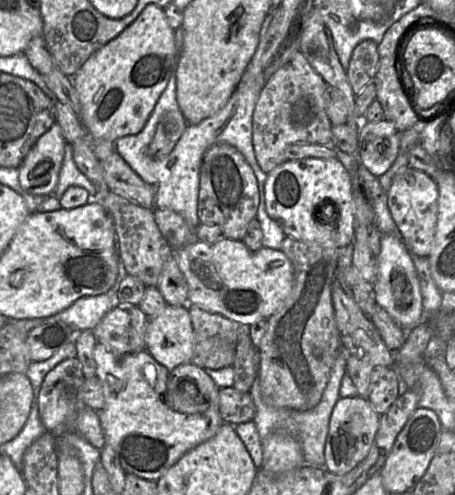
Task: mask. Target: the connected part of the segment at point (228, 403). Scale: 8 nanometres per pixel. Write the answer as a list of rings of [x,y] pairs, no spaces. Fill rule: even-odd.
[[[234,387],[219,390],[219,412],[222,420],[232,425],[253,421],[256,407],[250,392],[240,392]]]

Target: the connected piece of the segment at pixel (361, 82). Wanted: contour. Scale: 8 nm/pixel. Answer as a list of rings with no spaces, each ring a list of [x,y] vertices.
[[[368,39],[355,47],[346,74],[356,96],[374,80],[378,63],[378,43]]]

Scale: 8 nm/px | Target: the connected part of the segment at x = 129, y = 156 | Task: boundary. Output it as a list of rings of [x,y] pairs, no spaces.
[[[273,14],[266,15],[261,30],[257,49],[249,62],[237,88],[217,113],[204,119],[196,125],[188,125],[172,152],[163,159],[156,160],[149,156],[148,146],[154,138],[157,123],[161,115],[168,110],[178,110],[177,102],[177,80],[176,69],[179,55],[183,46],[183,30],[181,27],[175,29],[176,55],[167,86],[160,95],[148,121],[141,132],[134,135],[126,135],[115,141],[116,152],[127,162],[127,164],[155,190],[155,209],[170,209],[179,213],[186,221],[190,229],[196,234],[200,224],[198,216],[199,197],[199,172],[203,155],[211,146],[216,144],[229,144],[235,147],[244,156],[251,166],[258,182],[260,203],[256,215],[263,232],[262,244],[264,247],[282,249],[286,237],[282,228],[271,219],[266,210],[265,182],[267,174],[259,166],[253,147],[253,113],[259,99],[260,93],[266,84],[264,77],[264,66],[266,63],[266,51],[268,49],[267,29],[273,19]]]

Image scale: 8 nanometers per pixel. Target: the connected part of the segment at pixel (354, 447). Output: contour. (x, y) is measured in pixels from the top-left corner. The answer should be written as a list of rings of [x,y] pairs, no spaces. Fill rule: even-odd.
[[[362,396],[339,398],[330,417],[324,448],[328,471],[344,475],[367,457],[379,429],[380,417],[367,398]]]

